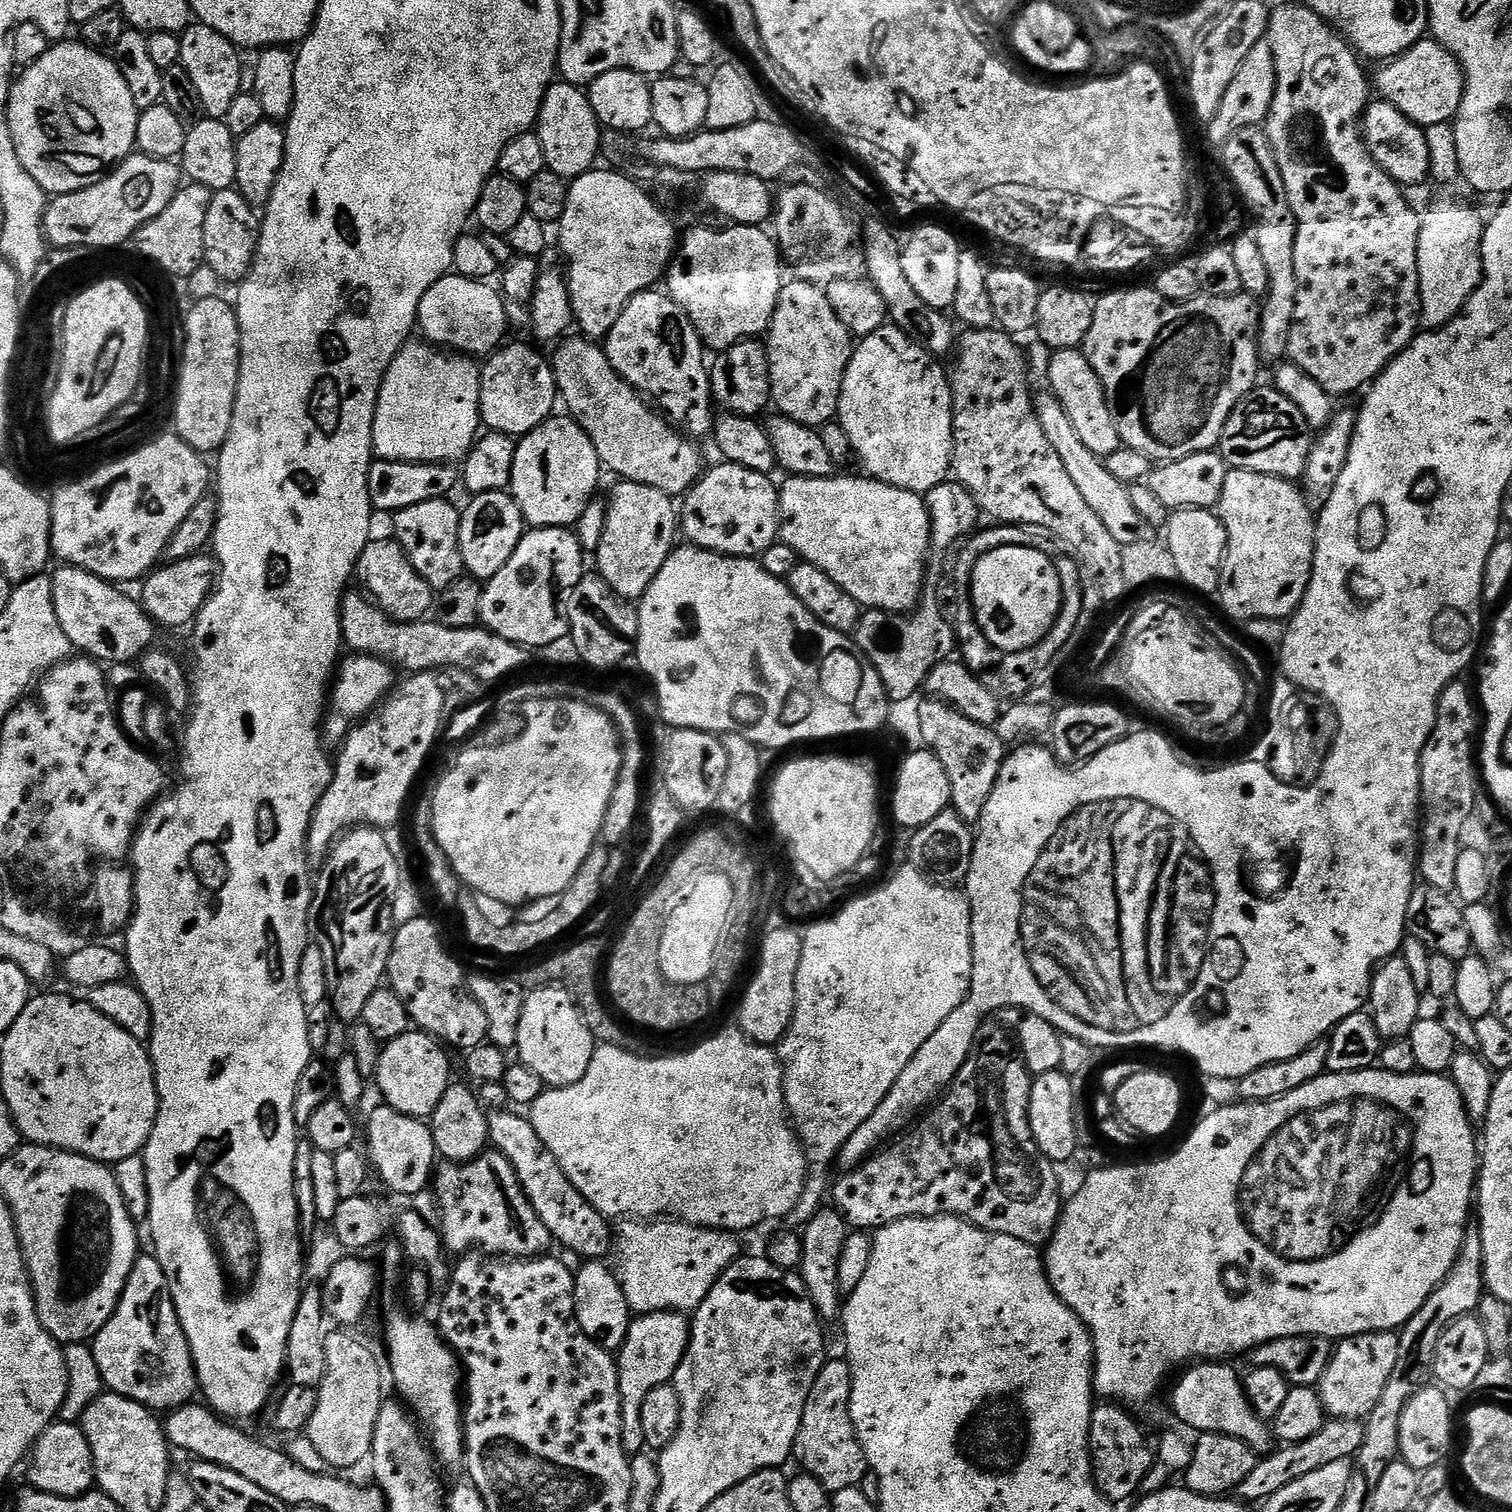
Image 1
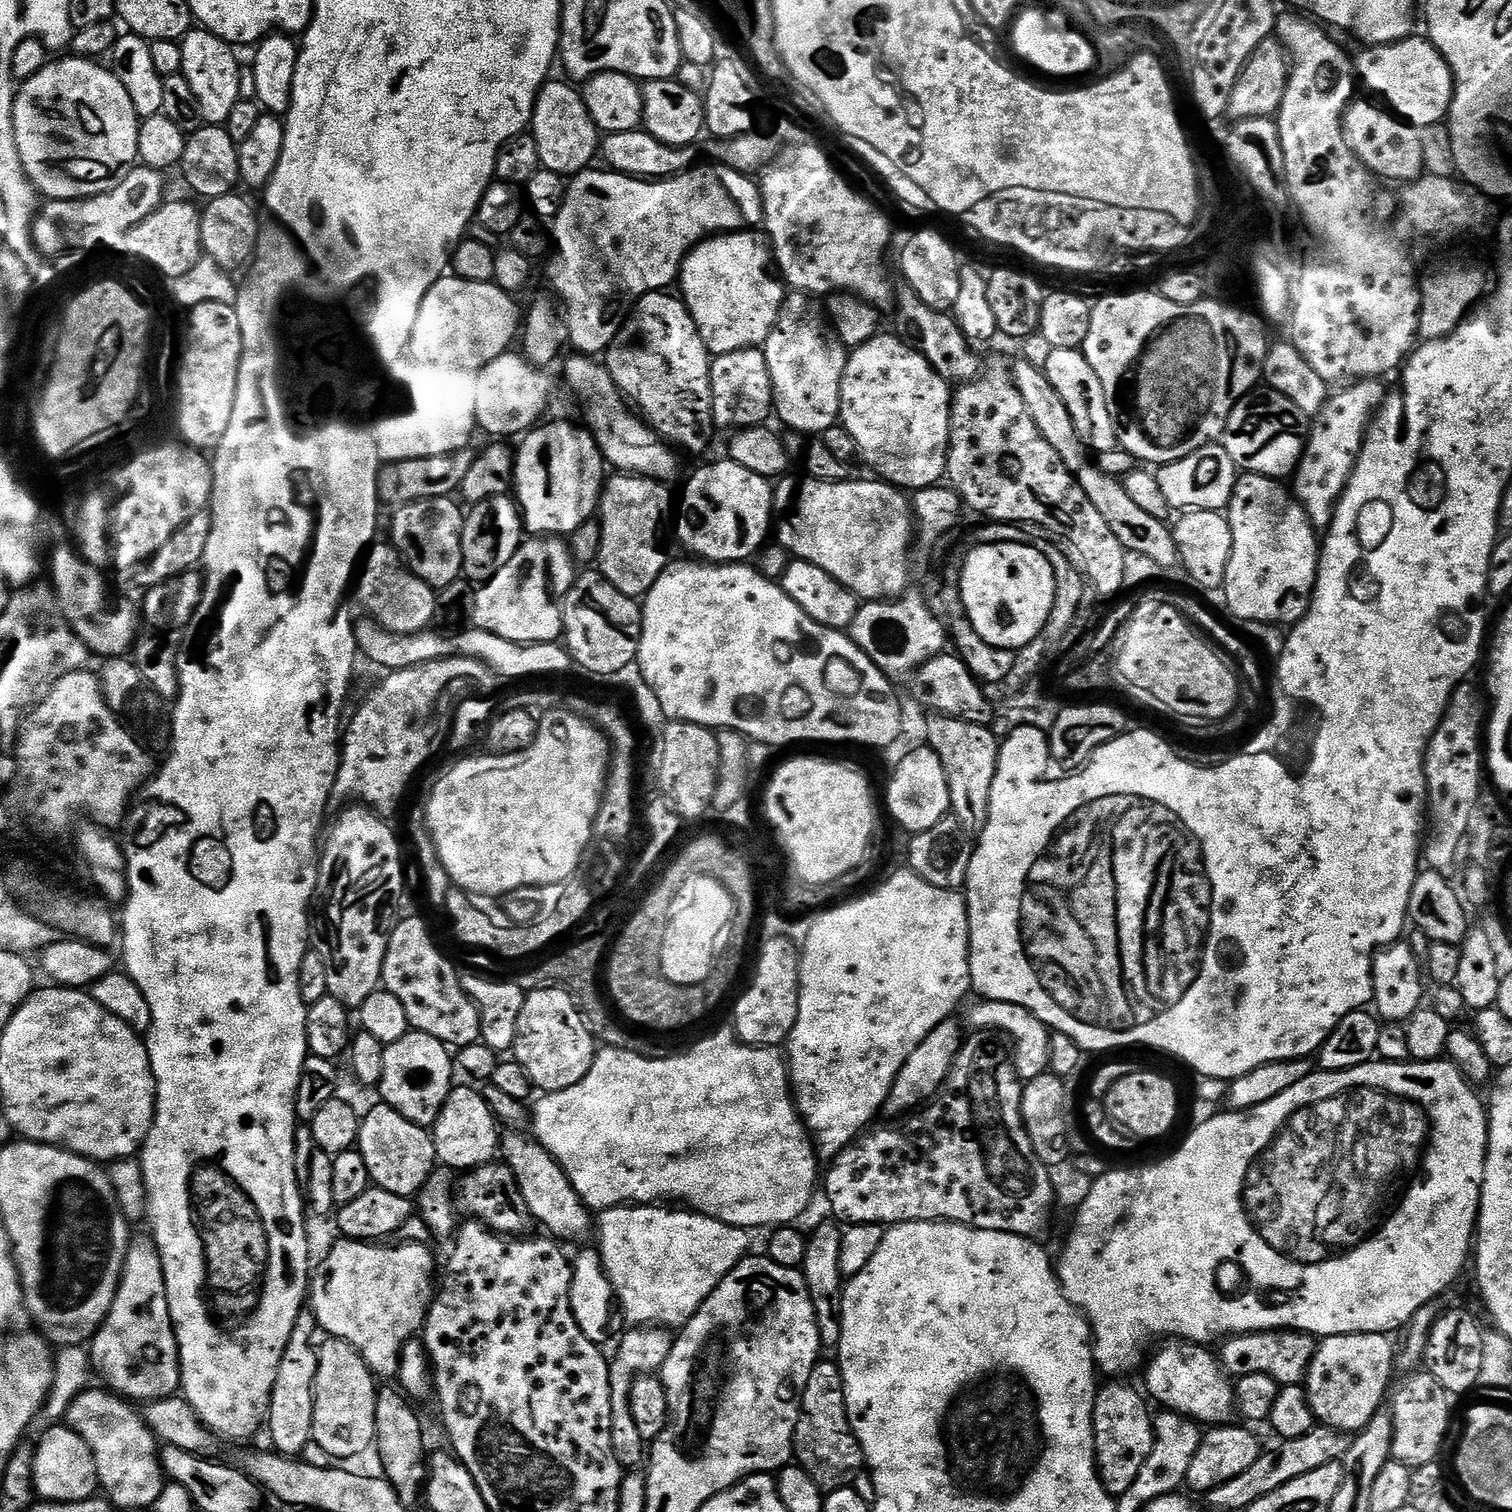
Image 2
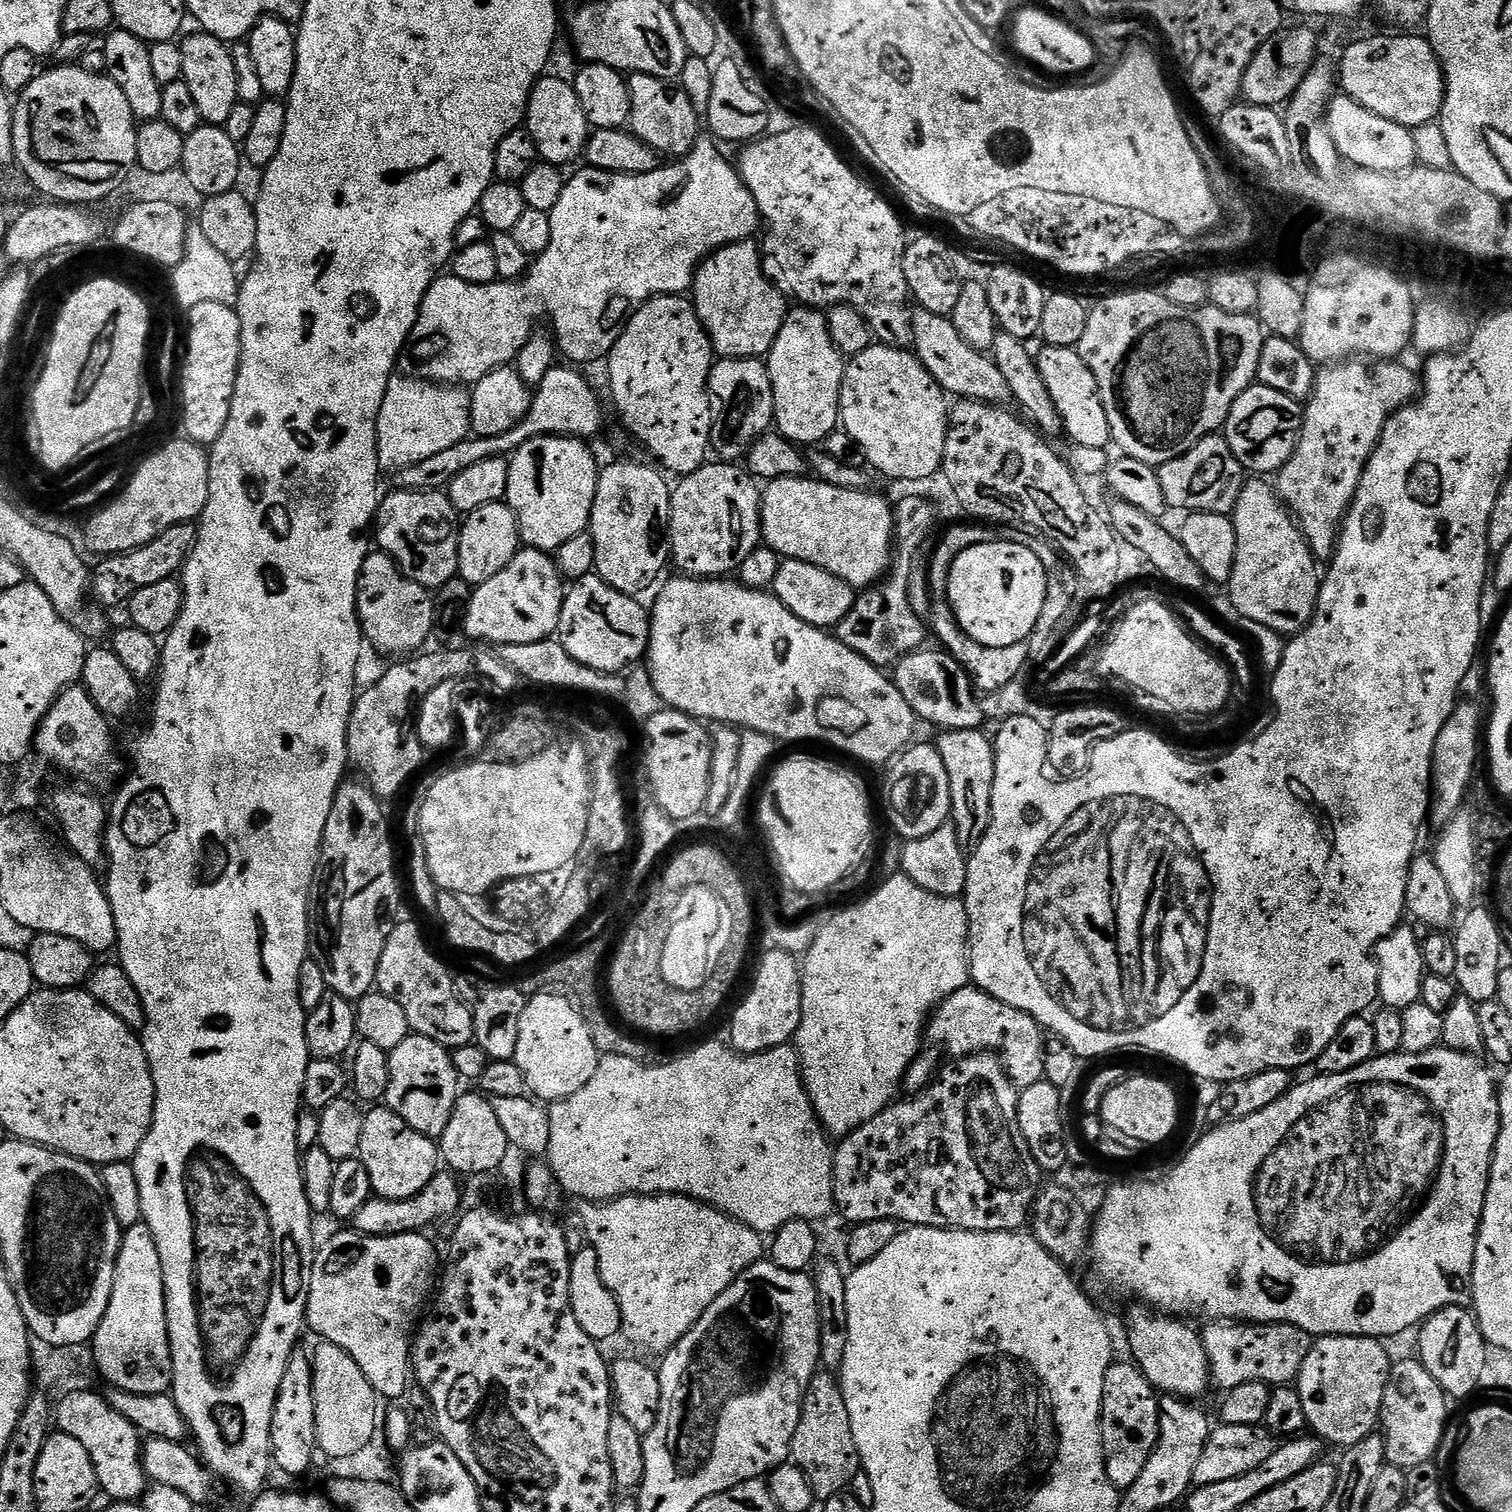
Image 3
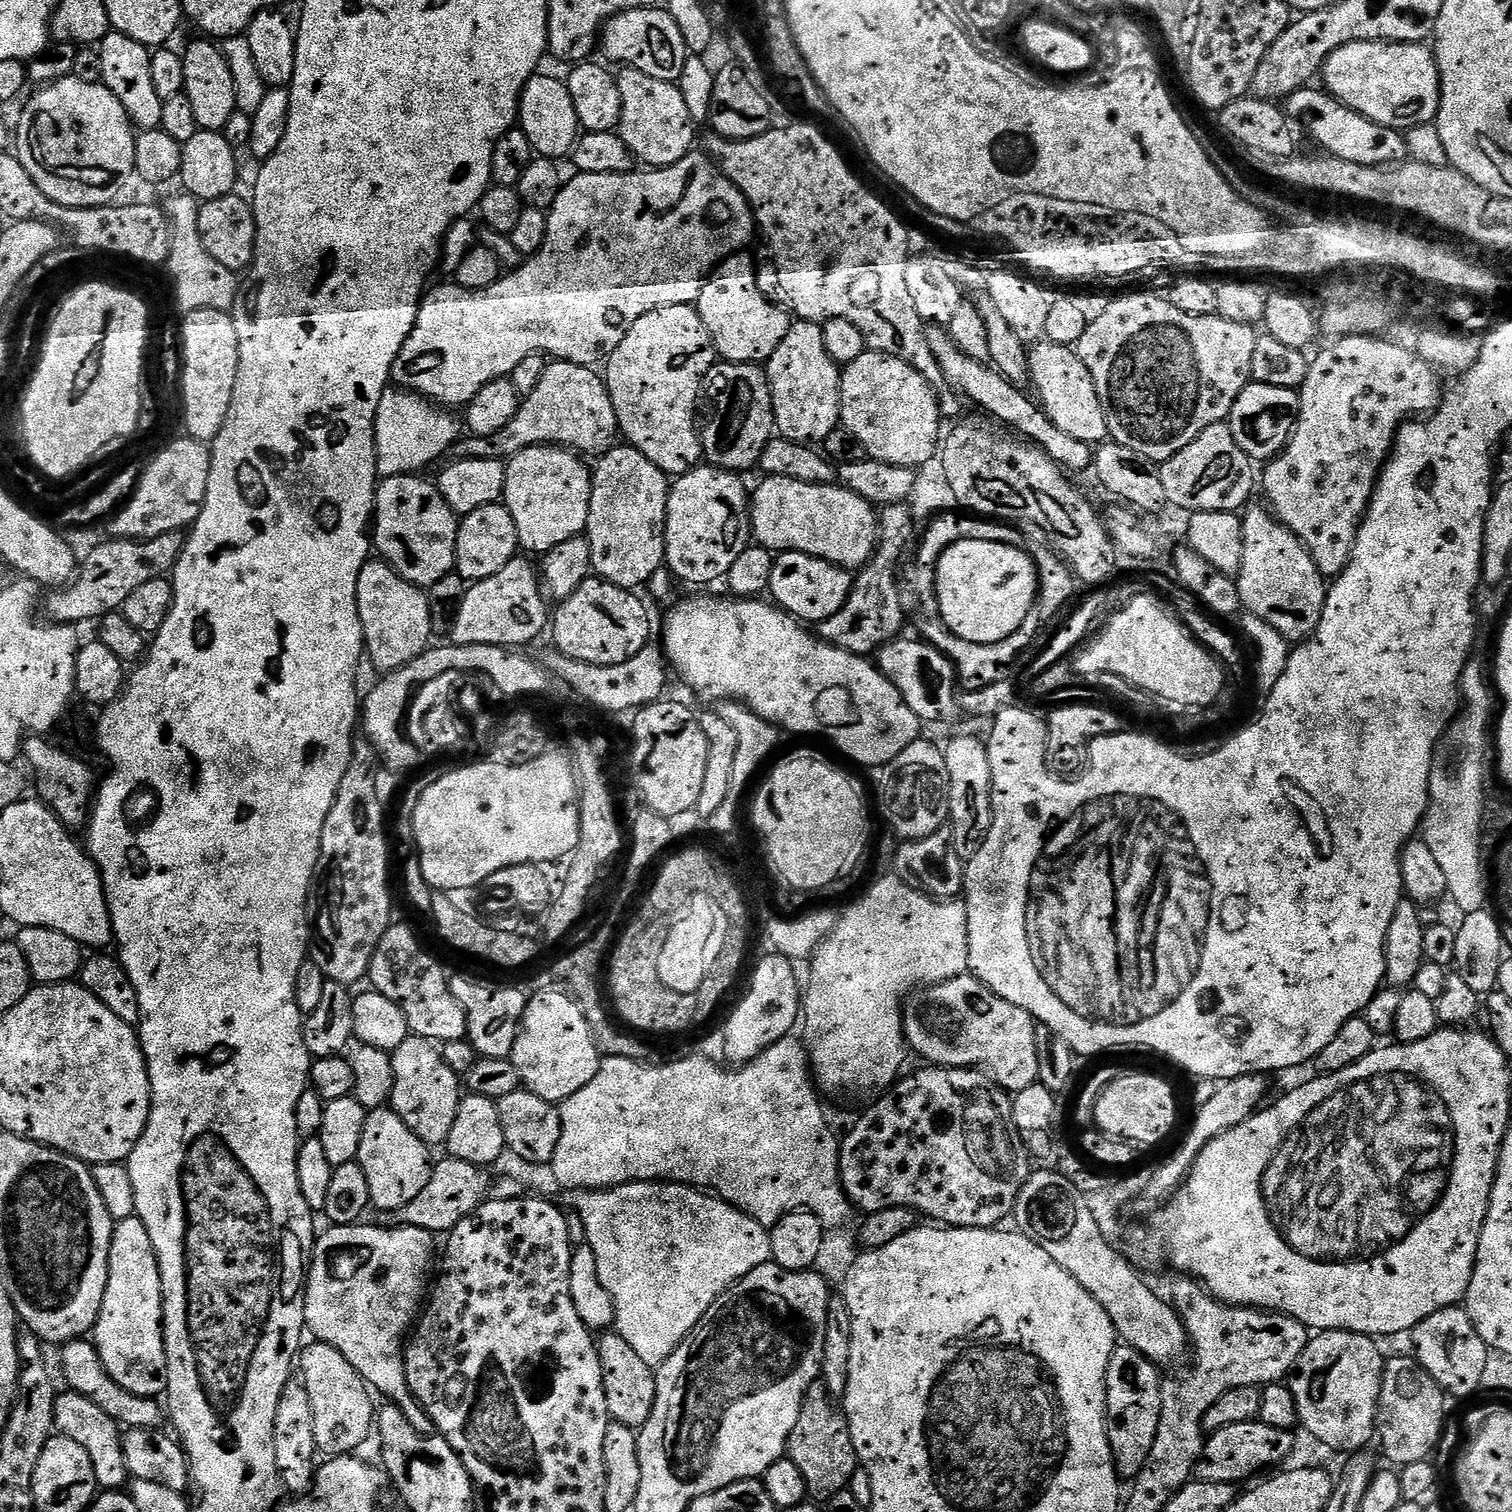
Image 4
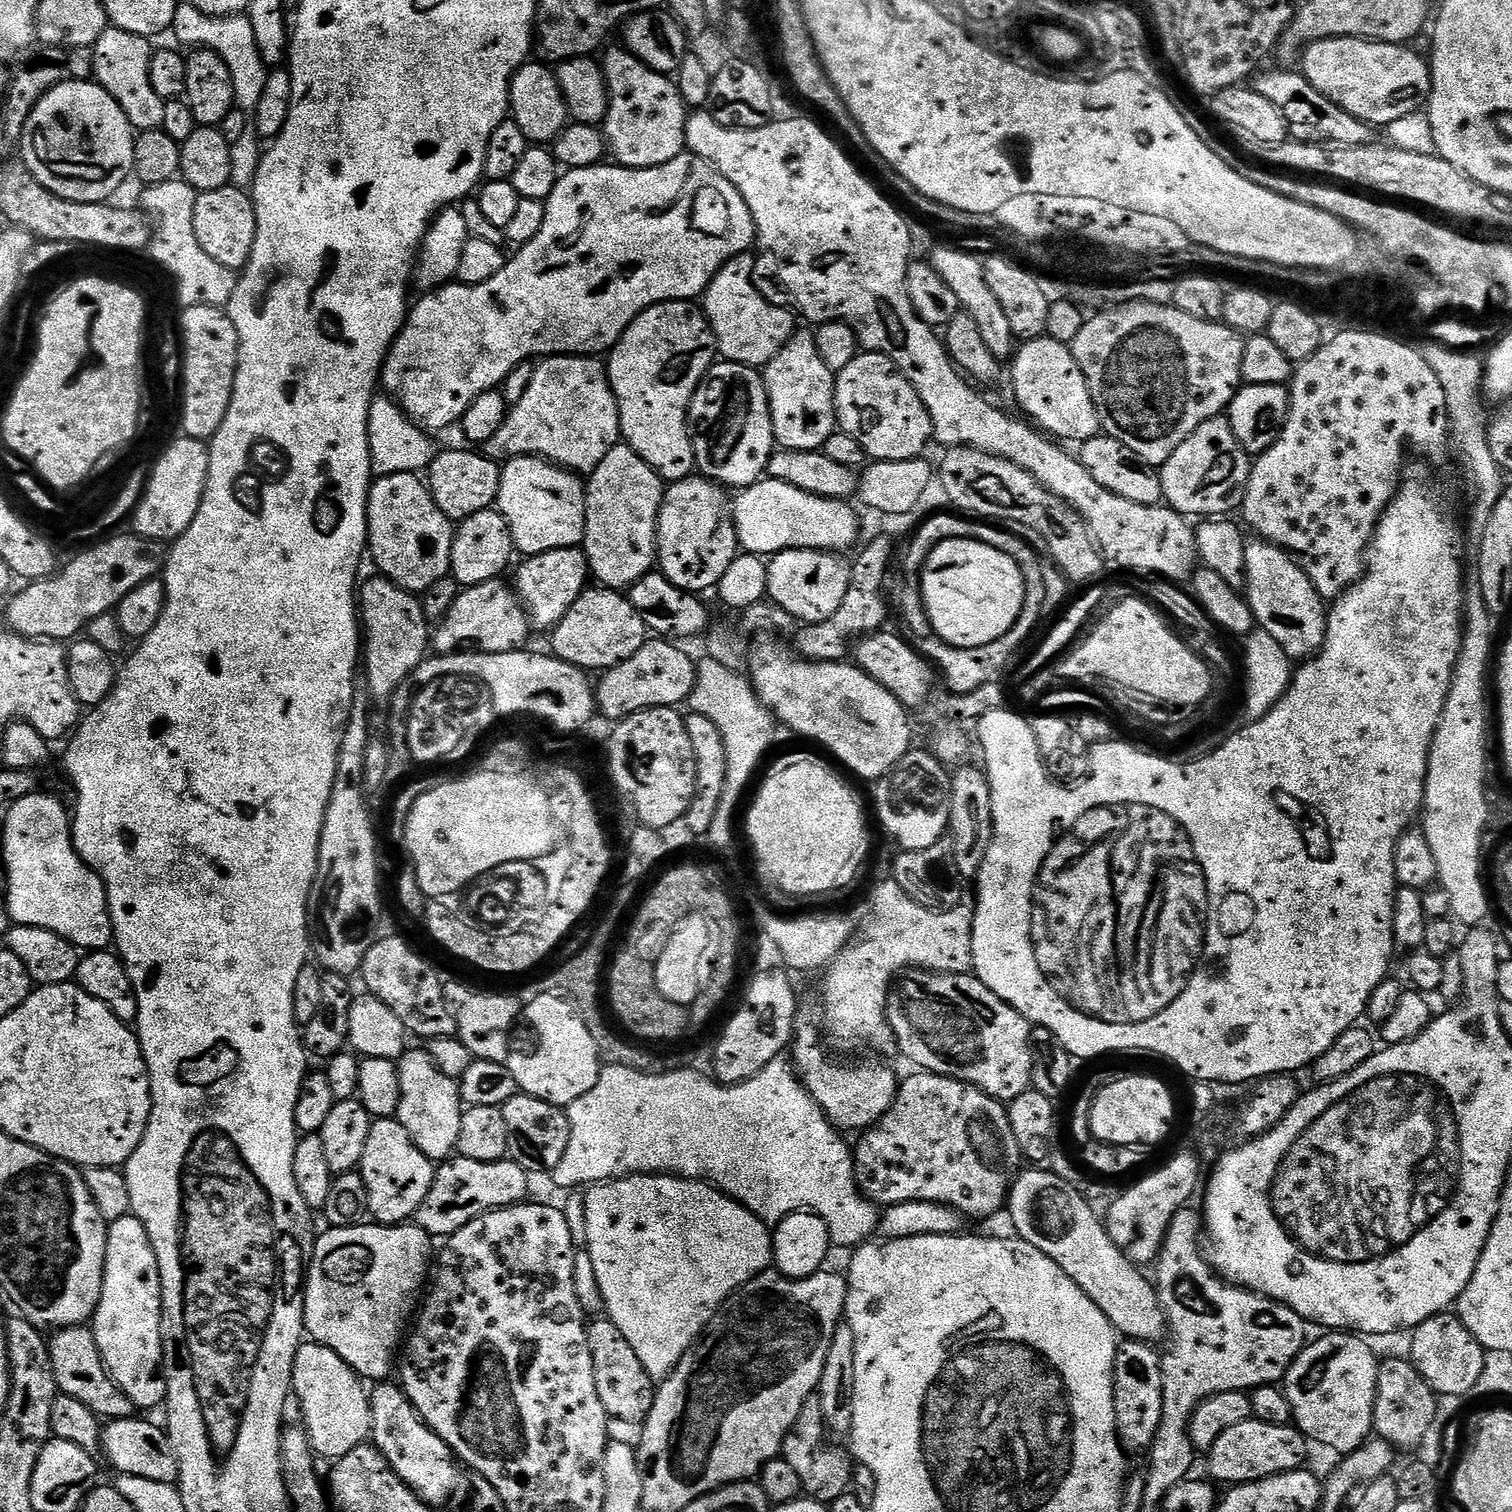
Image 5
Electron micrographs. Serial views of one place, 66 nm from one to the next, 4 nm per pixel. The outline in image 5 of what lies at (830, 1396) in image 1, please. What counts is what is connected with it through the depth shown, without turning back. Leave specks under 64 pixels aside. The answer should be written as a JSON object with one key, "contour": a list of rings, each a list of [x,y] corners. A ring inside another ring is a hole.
{"contour":[[[813,1394],[804,1403],[794,1426],[790,1426],[786,1434],[782,1458],[790,1462],[790,1466],[797,1471],[803,1495],[830,1506],[839,1496],[851,1489],[854,1460],[847,1447],[831,1448],[824,1441],[824,1436],[826,1437],[826,1429],[820,1398],[819,1395]]]}

